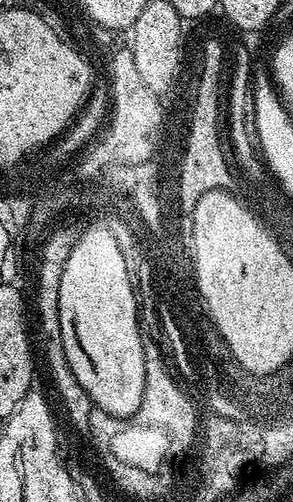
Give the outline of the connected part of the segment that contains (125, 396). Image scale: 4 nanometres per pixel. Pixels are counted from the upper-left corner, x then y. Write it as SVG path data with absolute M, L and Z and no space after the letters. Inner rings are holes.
M92 225L73 245L70 257L62 271L61 291L58 299L61 319L61 335L64 354L68 360L71 380L79 385L83 396L93 402L95 408L106 411L112 417L135 417L144 394L146 363L142 339L137 321L137 290L127 277L125 260L118 249L114 235L104 225Z

